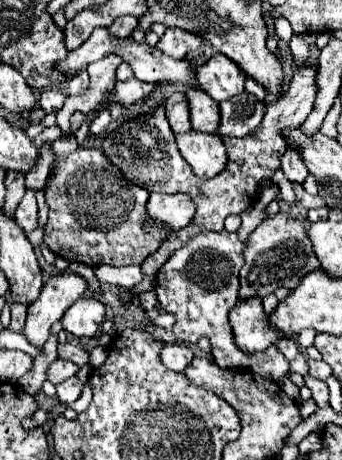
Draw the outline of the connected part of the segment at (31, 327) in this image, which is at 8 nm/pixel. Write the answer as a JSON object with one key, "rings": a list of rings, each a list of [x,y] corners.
{"rings":[[[63,273],[51,277],[27,311],[27,321],[23,327],[27,341],[33,347],[43,347],[49,337],[51,325],[59,321],[79,297],[83,297],[85,289],[87,283],[79,275]]]}

